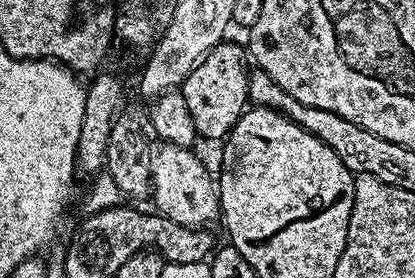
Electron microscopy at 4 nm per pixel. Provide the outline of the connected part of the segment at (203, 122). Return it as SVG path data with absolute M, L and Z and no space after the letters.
M231 40L220 42L197 64L194 72L186 76L182 93L186 108L190 108L190 120L194 120L197 135L203 138L227 139L228 133L240 119L248 102L249 67L244 67L246 50L243 45L235 46Z

